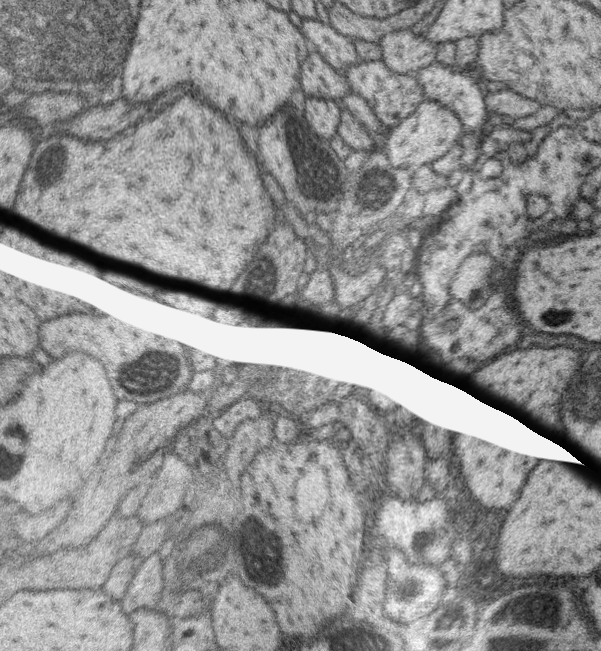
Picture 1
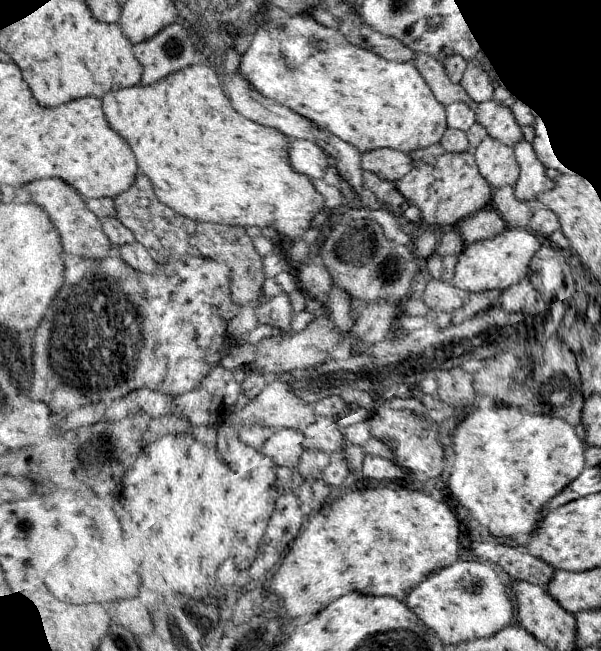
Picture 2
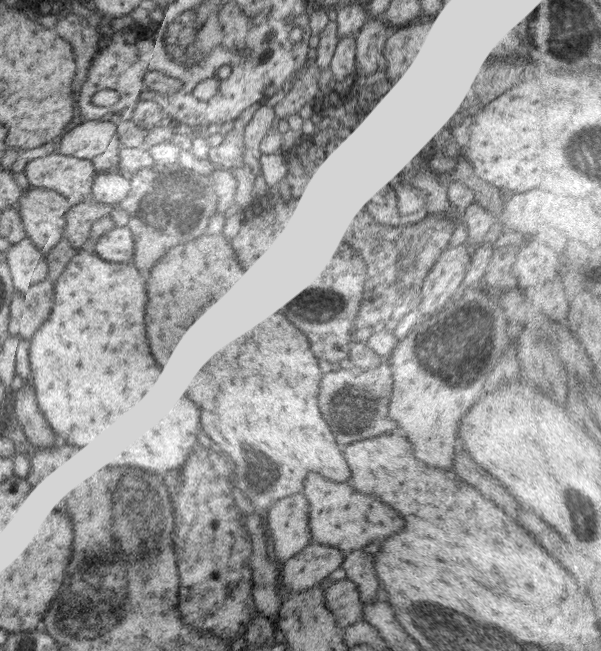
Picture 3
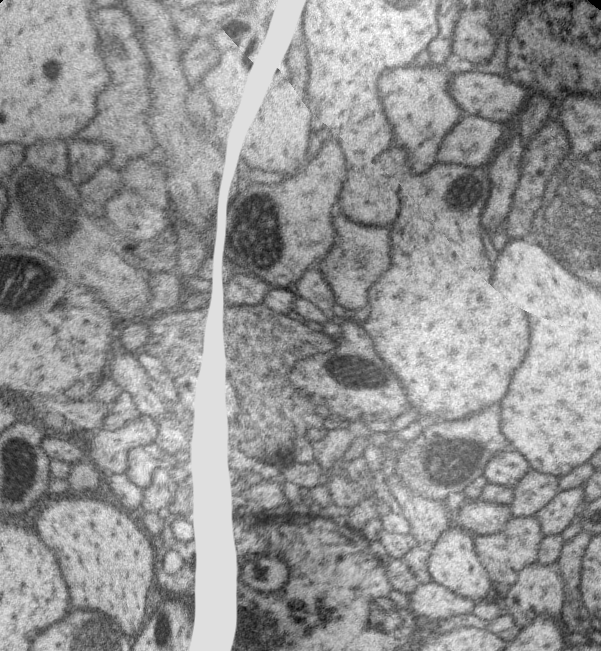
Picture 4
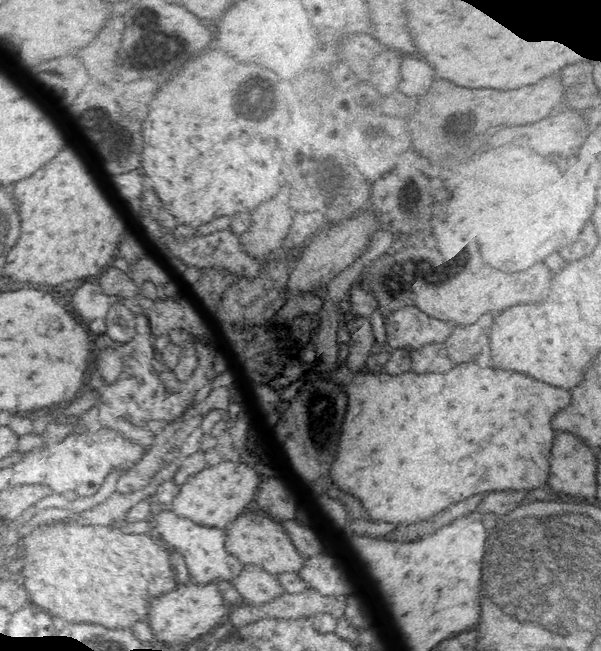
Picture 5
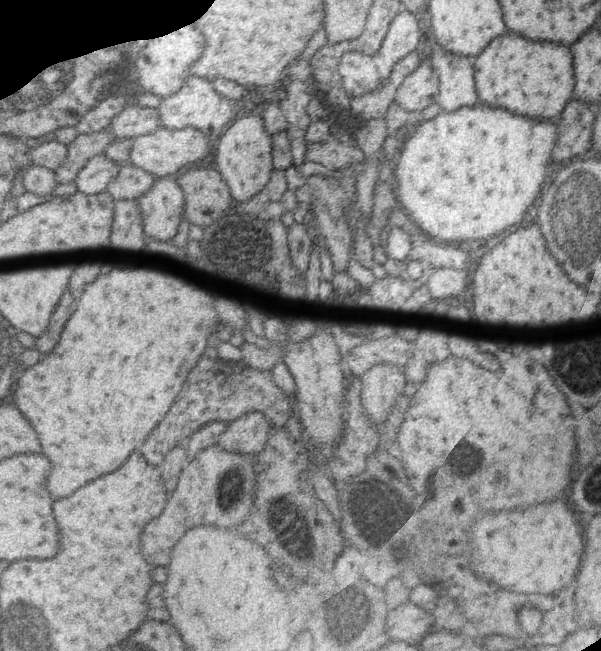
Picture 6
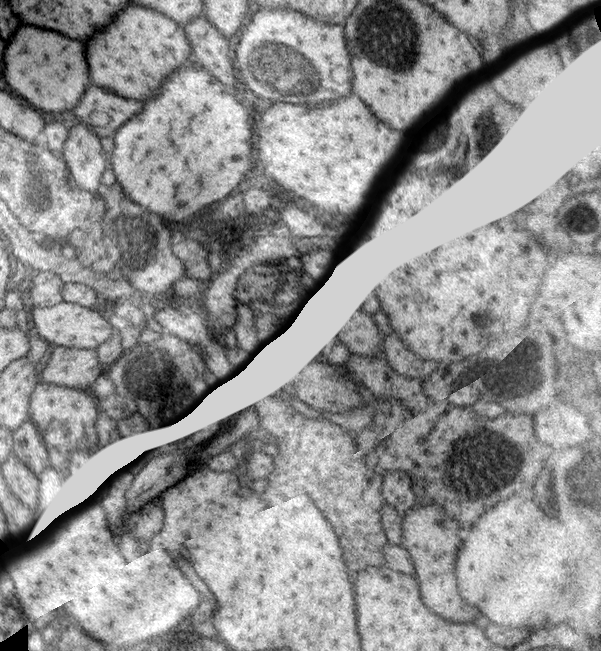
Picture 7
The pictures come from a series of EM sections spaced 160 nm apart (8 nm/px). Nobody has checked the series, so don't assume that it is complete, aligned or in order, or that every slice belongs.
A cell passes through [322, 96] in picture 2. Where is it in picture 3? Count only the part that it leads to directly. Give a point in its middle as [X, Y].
[94, 374]

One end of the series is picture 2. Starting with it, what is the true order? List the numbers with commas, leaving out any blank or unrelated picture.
2, 7, 6, 5, 1, 4, 3

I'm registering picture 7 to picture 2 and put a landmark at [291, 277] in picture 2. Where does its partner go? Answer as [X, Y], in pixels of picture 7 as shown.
[236, 443]

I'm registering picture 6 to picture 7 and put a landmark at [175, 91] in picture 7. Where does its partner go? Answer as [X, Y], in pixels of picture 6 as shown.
[499, 142]

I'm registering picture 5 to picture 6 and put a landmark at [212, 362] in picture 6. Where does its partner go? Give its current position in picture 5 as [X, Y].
[396, 370]

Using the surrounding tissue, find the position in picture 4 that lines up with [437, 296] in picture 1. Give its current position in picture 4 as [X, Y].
[278, 528]

